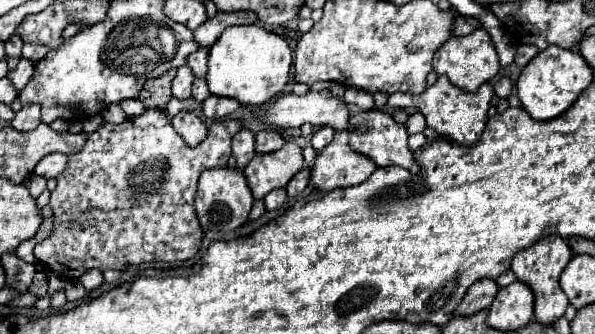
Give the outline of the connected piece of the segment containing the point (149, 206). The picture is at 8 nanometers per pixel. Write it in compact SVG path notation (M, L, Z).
M148 110L124 124L104 124L92 132L84 148L68 156L64 174L56 180L56 190L50 196L54 210L54 232L48 240L36 244L34 256L48 264L54 272L78 280L88 270L124 270L124 266L140 266L142 262L182 262L194 258L200 250L204 230L194 210L194 196L198 178L204 170L224 168L232 156L232 136L242 128L236 120L224 120L210 126L206 140L190 148L178 138L170 120L158 112Z

